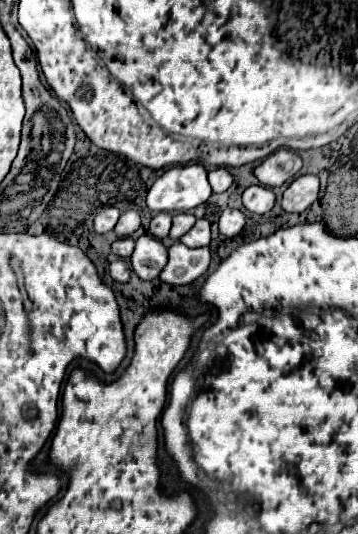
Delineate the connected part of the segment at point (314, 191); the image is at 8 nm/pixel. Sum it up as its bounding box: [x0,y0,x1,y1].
[281,175,319,213]

